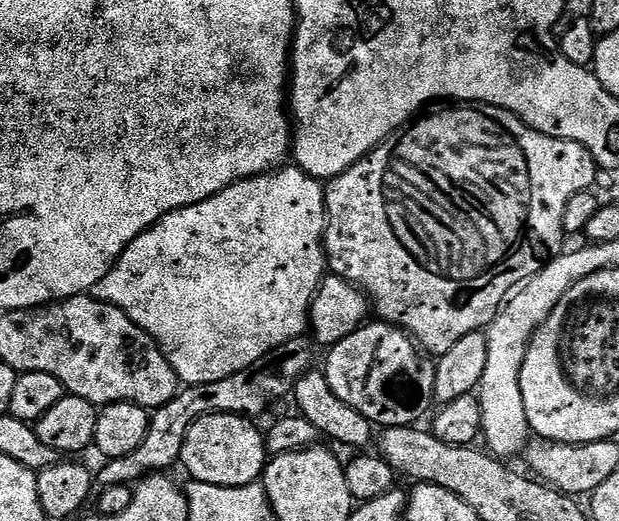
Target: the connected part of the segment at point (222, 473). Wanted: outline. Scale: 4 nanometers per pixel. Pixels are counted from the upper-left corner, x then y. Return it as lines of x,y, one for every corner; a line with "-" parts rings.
209,413
201,417
188,431
182,448
181,468
186,468
193,480
212,483
216,487
244,487
255,484
265,474
268,464
268,450
263,430
258,430
253,420
236,413

